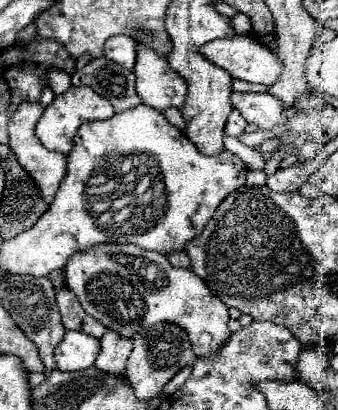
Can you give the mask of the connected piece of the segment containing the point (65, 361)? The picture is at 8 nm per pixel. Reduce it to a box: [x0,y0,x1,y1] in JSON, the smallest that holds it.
[54,331,100,371]

